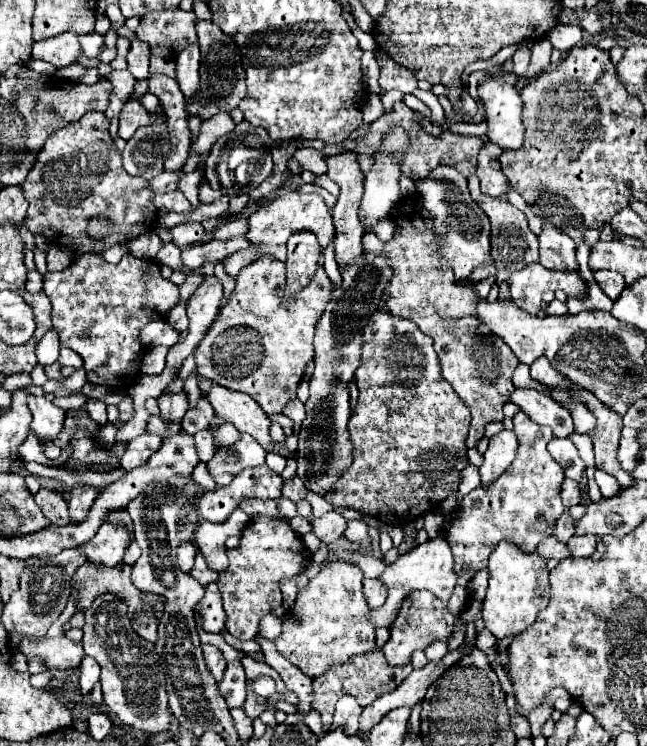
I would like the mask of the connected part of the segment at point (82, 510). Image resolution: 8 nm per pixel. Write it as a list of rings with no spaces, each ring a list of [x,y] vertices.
[[[75,486],[71,490],[71,500],[69,500],[71,522],[85,520],[87,512],[93,506],[93,502],[95,502],[97,496],[99,496],[99,492],[97,492],[95,486]]]

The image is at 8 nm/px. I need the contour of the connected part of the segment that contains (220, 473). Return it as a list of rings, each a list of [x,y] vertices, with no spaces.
[[[241,434],[239,442],[235,442],[229,448],[217,450],[215,456],[211,458],[211,462],[207,462],[207,468],[209,468],[209,474],[213,476],[213,480],[217,482],[217,486],[223,488],[241,470],[265,464],[265,456],[267,456],[267,450],[257,440],[253,440],[253,436]]]

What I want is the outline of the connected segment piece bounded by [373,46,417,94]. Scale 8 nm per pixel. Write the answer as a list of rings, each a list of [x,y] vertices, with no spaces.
[[[379,46],[373,50],[377,64],[381,68],[381,88],[385,90],[399,90],[403,94],[411,94],[417,90],[417,78],[413,76],[413,72],[409,72],[405,66],[399,66],[397,62],[393,62],[393,58],[389,54],[385,54],[385,50],[381,50]]]

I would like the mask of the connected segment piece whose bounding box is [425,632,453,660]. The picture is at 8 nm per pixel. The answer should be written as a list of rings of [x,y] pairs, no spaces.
[[[453,632],[449,634],[449,638],[445,638],[445,640],[435,640],[435,642],[431,642],[427,648],[425,648],[425,656],[429,658],[429,660],[441,660],[445,654],[447,654],[447,646],[449,646],[449,640],[453,638]]]

